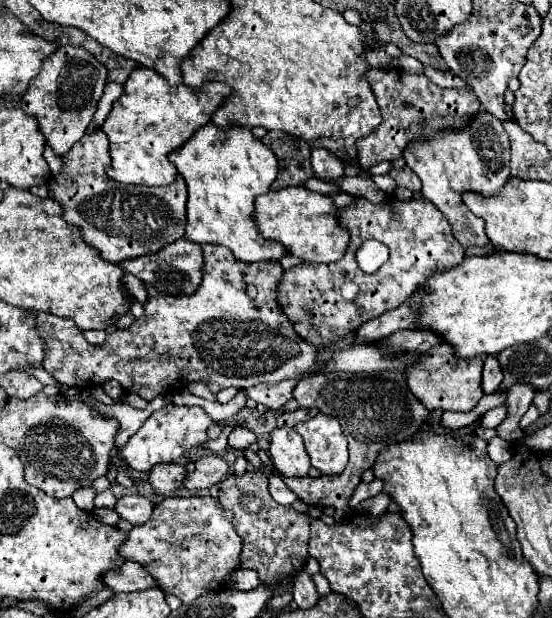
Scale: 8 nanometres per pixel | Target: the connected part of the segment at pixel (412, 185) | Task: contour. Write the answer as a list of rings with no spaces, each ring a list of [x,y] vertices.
[[[394,168],[394,170],[390,170],[390,176],[402,188],[410,188],[412,192],[420,190],[420,178],[410,168]]]

